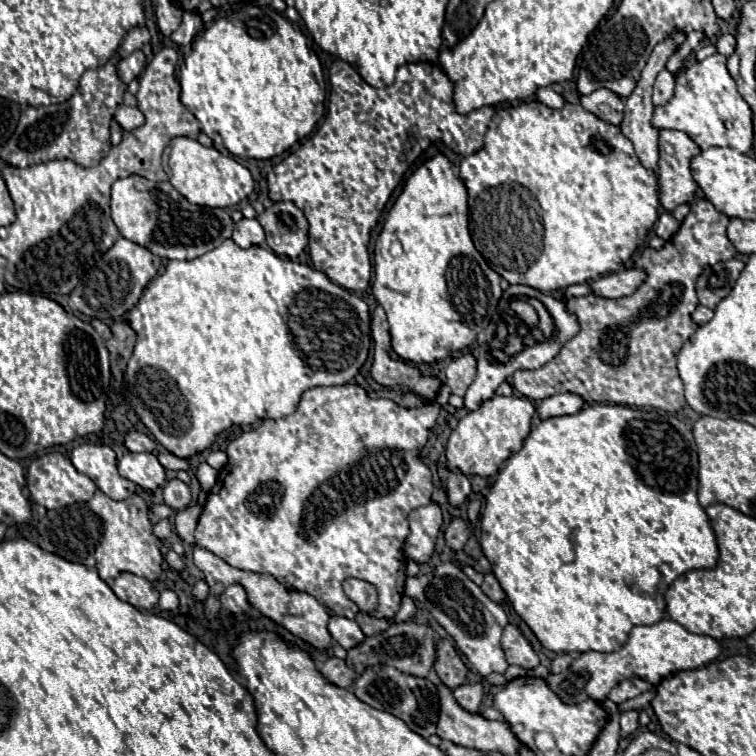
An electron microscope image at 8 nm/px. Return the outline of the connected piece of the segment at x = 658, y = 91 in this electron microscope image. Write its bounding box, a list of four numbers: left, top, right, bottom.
[653,69,675,105]

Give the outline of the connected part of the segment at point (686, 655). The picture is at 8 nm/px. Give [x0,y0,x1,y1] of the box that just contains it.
[547,619,721,703]

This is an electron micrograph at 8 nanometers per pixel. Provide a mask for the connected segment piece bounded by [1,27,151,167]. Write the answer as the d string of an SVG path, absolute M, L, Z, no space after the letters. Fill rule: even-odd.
M133 27L133 31L125 35L121 47L117 49L117 55L109 59L109 63L85 71L79 81L77 95L73 95L73 99L49 107L27 107L21 113L17 131L5 143L1 159L15 167L39 165L53 159L73 159L83 167L95 167L111 149L109 123L115 115L117 105L121 105L125 93L125 83L117 75L117 63L123 57L131 55L135 49L149 43L149 39L151 33L147 27Z

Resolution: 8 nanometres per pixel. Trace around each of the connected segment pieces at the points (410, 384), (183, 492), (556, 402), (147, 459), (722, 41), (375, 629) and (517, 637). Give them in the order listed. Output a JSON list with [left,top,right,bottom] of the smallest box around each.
[[369,307,441,401],[163,479,191,511],[537,393,585,419],[117,453,165,491],[715,33,735,57],[355,611,391,635],[501,625,539,669]]

